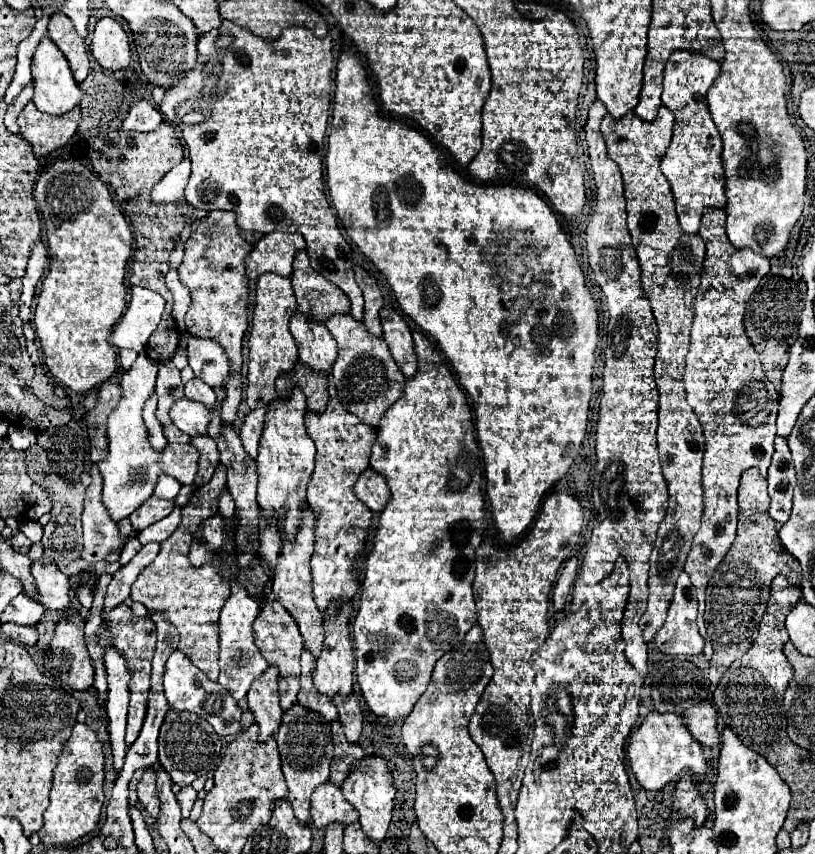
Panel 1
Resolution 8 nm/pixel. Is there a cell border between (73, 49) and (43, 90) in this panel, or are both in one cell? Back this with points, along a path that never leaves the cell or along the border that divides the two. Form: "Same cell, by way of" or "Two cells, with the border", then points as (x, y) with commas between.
Two cells, with the border (48, 35), (52, 42), (63, 52), (63, 55), (66, 56), (72, 74), (76, 82), (79, 83)

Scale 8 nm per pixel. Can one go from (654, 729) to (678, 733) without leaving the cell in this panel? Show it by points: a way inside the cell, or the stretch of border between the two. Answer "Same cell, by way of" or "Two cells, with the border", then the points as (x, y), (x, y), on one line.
Same cell, by way of (671, 731)

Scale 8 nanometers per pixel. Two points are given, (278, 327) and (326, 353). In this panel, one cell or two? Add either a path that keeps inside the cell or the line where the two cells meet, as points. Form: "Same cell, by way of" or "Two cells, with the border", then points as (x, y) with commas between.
Two cells, with the border (297, 311), (290, 318), (289, 329), (292, 333), (292, 336), (294, 337), (294, 340), (296, 341), (299, 361)

